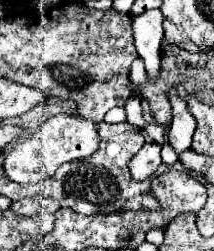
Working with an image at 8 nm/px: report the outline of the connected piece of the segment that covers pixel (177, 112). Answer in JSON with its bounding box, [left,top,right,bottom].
[167,92,195,154]

